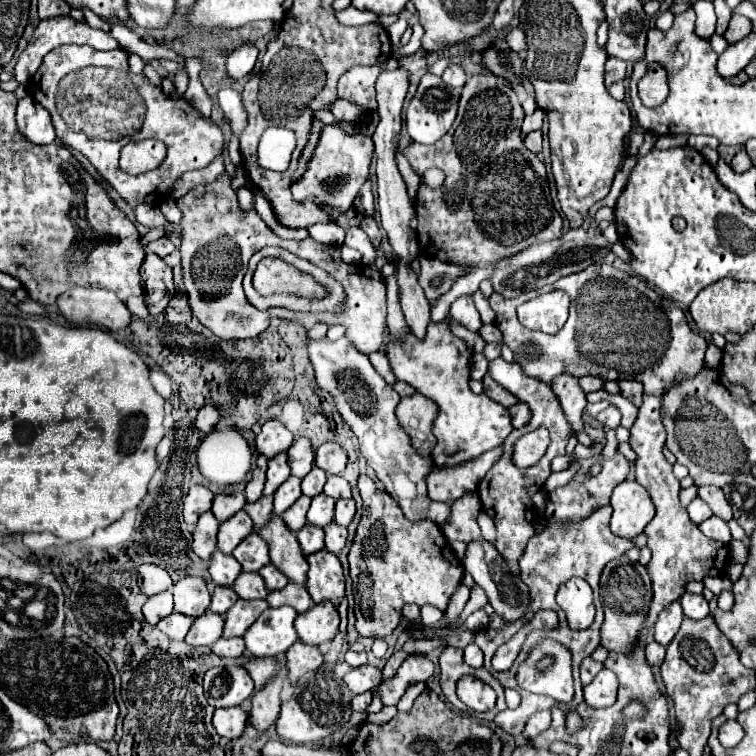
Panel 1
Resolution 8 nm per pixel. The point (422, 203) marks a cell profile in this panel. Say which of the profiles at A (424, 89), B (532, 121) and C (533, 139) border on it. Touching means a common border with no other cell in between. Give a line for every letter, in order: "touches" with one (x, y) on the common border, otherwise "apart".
A: touches (449, 128)
B: touches (522, 123)
C: touches (528, 149)

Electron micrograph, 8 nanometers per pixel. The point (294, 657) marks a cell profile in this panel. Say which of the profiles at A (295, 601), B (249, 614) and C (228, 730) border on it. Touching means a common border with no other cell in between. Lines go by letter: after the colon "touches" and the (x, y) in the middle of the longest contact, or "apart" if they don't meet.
A: apart
B: apart
C: apart

